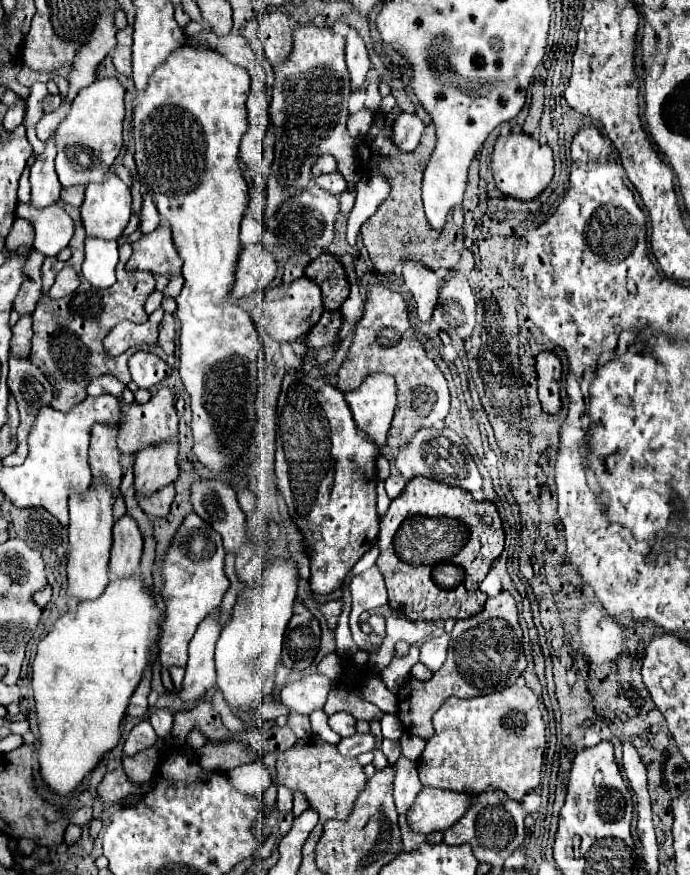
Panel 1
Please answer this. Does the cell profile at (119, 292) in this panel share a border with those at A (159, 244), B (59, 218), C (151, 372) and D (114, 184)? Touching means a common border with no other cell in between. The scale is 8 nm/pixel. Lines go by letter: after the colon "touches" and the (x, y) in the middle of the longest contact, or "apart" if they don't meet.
A: touches (135, 270)
B: touches (72, 220)
C: touches (128, 361)
D: touches (81, 223)

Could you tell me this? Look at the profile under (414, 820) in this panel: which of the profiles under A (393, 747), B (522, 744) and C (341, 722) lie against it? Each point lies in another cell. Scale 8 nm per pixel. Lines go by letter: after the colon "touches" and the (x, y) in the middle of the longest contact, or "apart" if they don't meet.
A: apart
B: touches (446, 789)
C: apart

